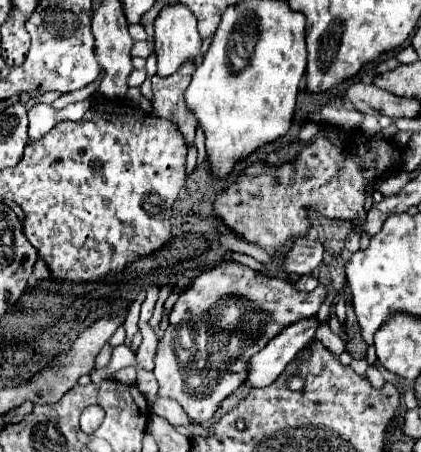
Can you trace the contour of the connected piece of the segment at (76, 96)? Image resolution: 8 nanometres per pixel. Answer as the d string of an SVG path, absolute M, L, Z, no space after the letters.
M101 70L97 79L93 83L87 85L87 87L84 87L83 89L80 89L80 90L70 92L68 94L65 94L63 96L57 98L52 103L53 107L55 109L61 109L70 103L83 101L83 100L89 98L94 92L97 91L97 89L99 87L99 83L101 82L101 79L103 78L103 75L105 75L105 73L103 70Z

